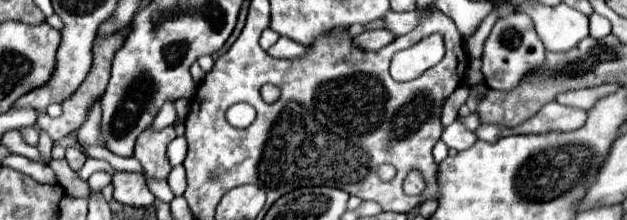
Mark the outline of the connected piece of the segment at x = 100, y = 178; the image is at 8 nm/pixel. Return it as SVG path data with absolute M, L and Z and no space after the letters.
M94 173L90 179L88 179L88 185L90 185L90 191L102 191L108 183L110 183L112 175L110 173Z

